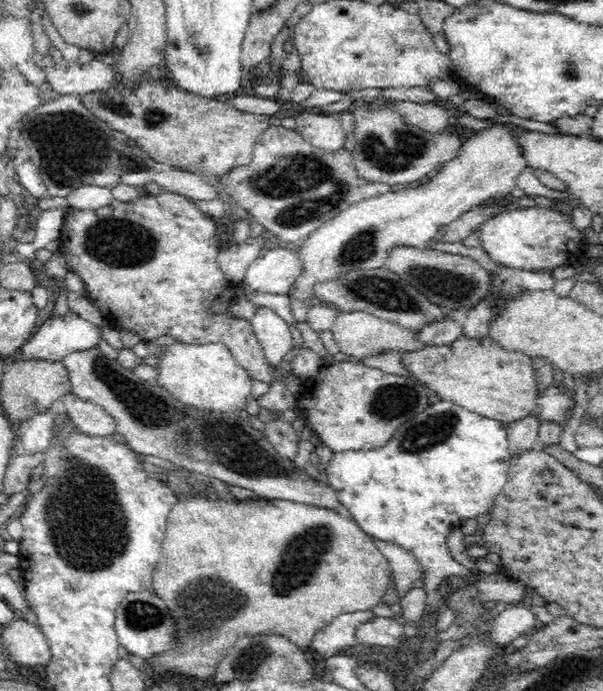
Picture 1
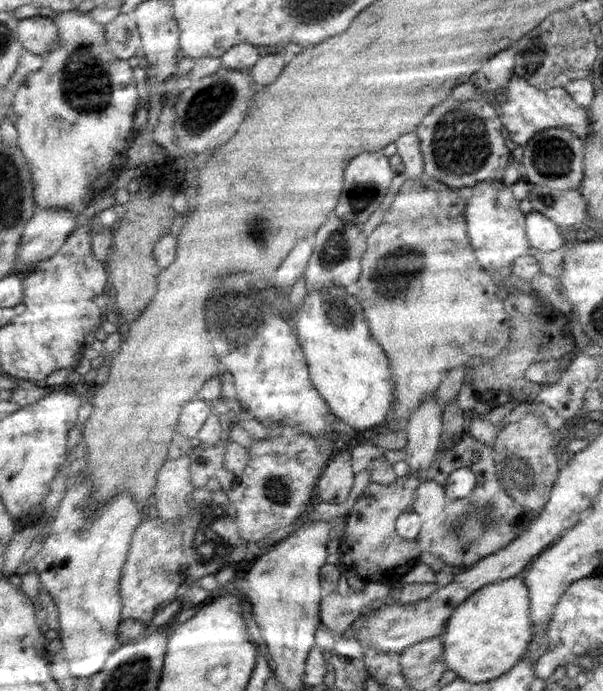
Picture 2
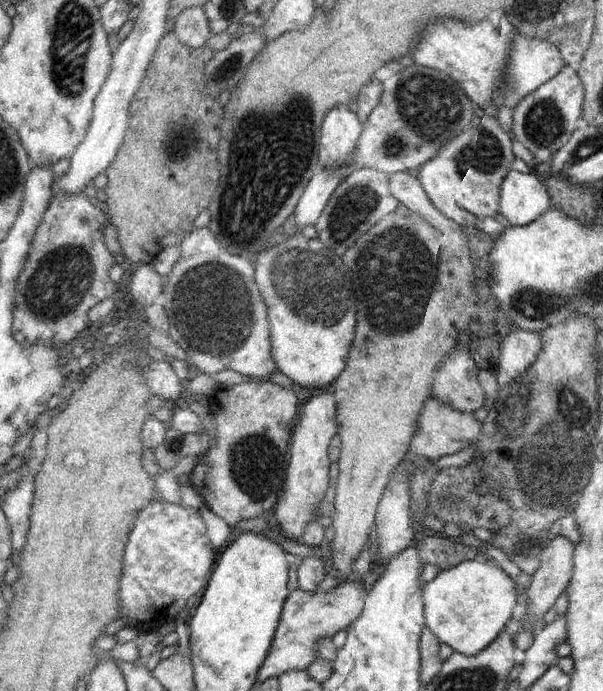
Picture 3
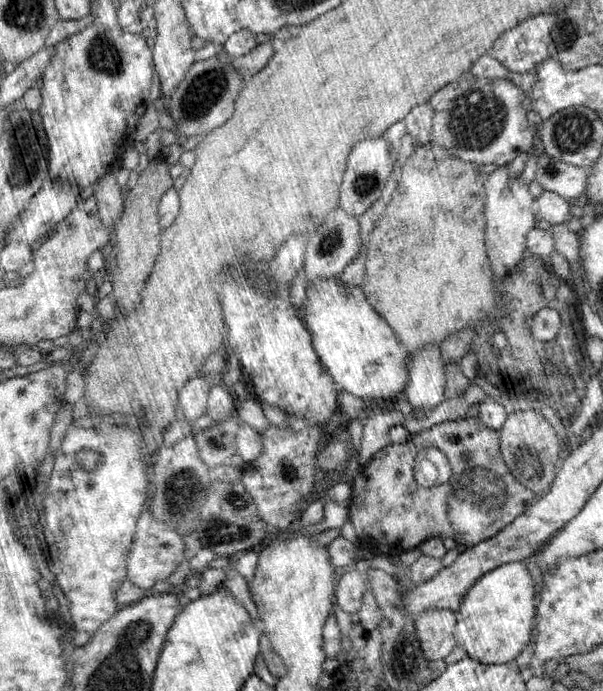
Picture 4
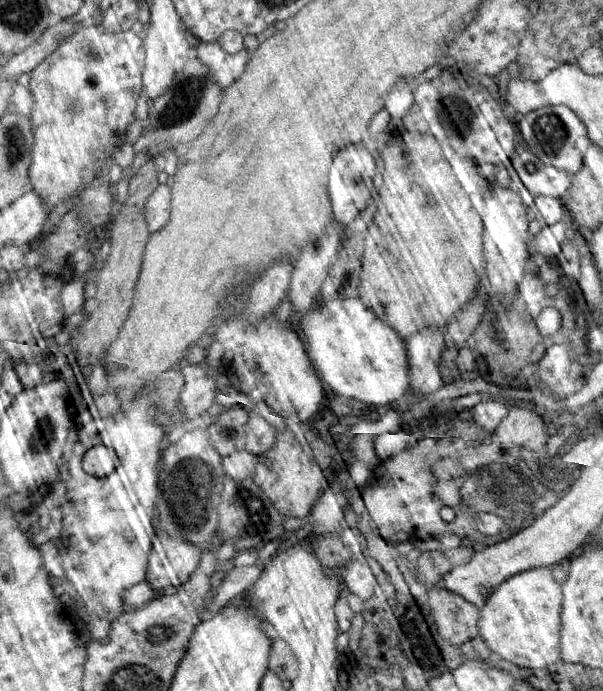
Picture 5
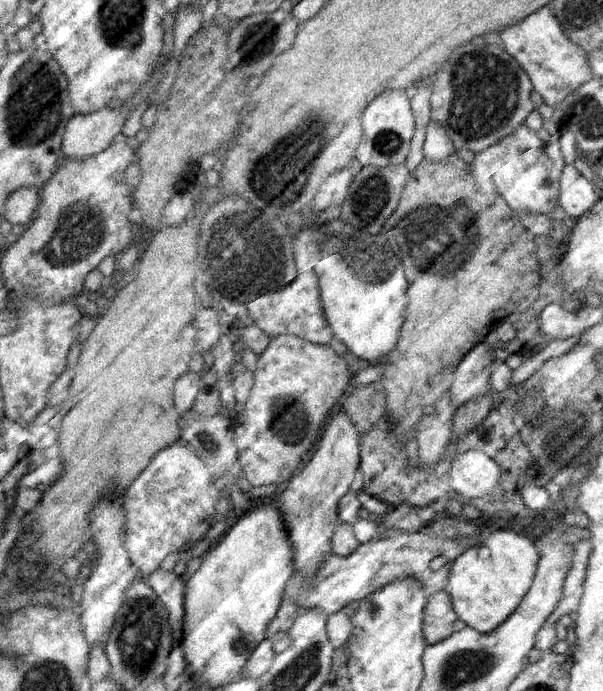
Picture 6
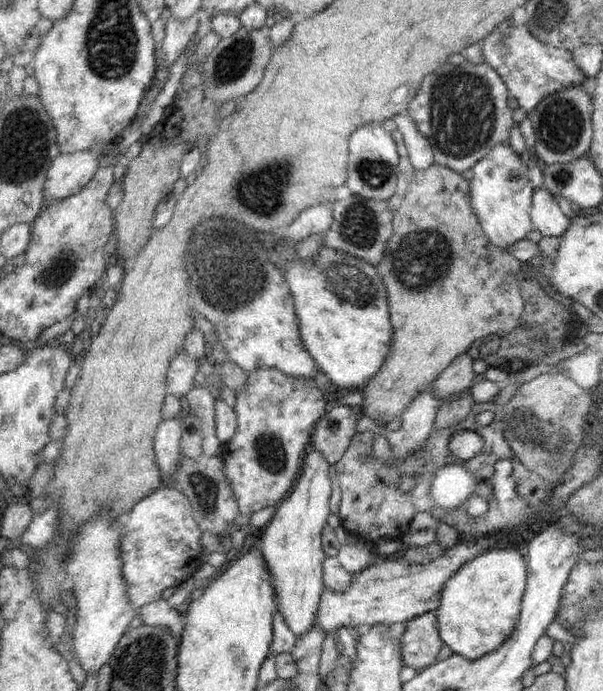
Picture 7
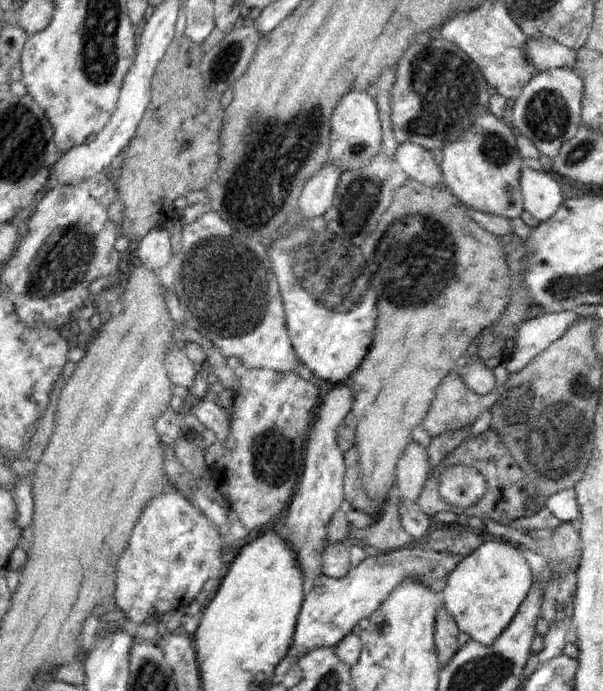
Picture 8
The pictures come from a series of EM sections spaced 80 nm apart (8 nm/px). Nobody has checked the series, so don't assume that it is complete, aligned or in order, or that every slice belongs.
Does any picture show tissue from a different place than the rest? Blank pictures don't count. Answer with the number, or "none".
1

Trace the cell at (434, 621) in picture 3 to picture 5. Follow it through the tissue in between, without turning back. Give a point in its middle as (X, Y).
(523, 627)

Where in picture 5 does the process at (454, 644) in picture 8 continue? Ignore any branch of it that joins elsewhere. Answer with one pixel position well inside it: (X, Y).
(459, 618)

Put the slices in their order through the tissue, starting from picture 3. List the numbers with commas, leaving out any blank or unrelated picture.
3, 8, 6, 7, 2, 4, 5

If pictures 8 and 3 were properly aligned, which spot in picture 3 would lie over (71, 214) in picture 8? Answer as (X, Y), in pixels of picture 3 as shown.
(57, 244)

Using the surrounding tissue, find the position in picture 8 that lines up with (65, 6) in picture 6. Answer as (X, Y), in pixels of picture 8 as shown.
(46, 59)

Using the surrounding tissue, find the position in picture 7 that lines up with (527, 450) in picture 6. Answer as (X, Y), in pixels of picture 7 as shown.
(513, 456)

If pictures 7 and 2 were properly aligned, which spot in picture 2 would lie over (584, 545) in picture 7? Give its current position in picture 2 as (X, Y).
(578, 566)

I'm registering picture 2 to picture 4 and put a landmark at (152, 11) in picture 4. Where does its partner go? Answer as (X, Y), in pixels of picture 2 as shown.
(139, 37)

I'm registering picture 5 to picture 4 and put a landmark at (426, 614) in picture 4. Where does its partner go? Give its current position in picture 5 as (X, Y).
(440, 600)

